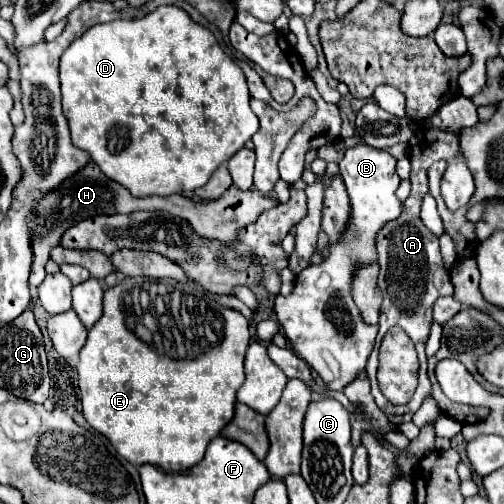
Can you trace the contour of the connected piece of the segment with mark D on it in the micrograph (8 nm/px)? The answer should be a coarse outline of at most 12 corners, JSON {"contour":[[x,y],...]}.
{"contour":[[178,6],[60,58],[72,144],[134,196],[204,186],[258,130]]}

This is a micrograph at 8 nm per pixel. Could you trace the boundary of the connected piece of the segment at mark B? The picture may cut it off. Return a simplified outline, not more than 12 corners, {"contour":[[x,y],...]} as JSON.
{"contour":[[348,148],[348,226],[274,308],[330,390],[366,370],[378,326],[352,300],[402,202],[396,158]]}

